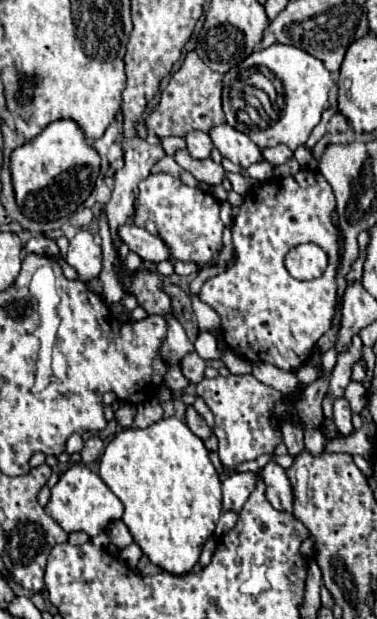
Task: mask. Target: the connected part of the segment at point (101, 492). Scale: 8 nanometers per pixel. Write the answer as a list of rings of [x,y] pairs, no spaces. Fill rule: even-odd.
[[[79,463],[69,467],[59,477],[57,485],[51,489],[51,499],[45,505],[45,513],[53,517],[65,531],[85,531],[89,537],[95,537],[103,533],[111,521],[121,519],[123,503],[97,473],[93,473],[87,465]]]

